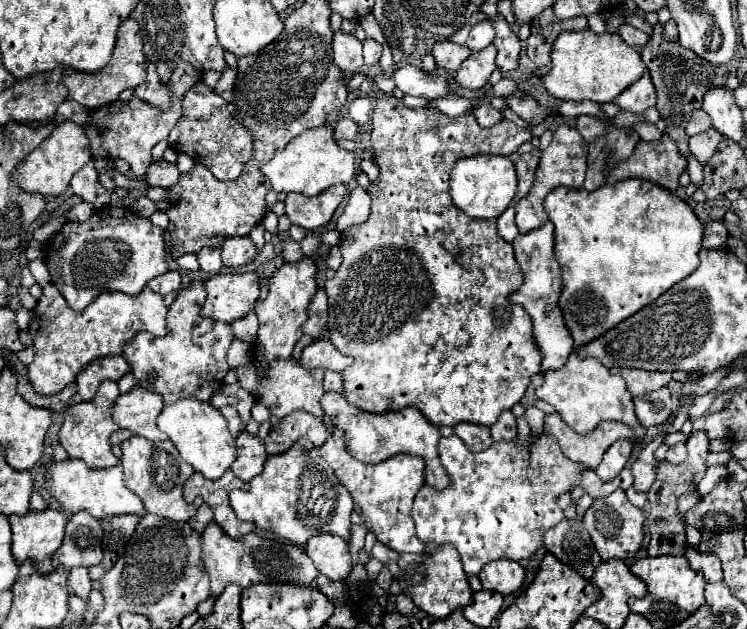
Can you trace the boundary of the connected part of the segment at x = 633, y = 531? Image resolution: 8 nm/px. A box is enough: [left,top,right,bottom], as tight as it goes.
[582,489,644,561]

